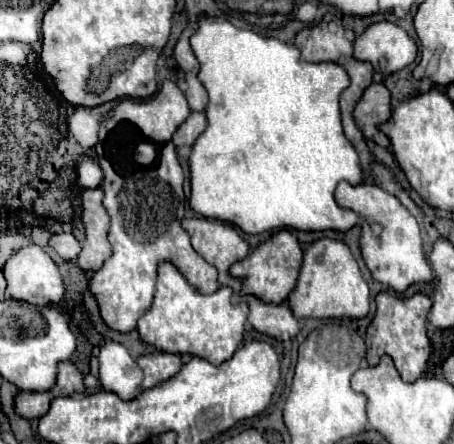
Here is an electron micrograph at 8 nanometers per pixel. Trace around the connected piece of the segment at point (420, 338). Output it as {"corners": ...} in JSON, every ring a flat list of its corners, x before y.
{"corners":[[388,291,378,293,376,297,376,317,366,329,366,359,370,365,376,365,382,355,390,355,394,359,394,365,402,377,402,381,416,381,426,369,428,357,430,357,430,341,426,337,426,317,432,307,432,301,426,295,416,293,408,301,392,295]]}

